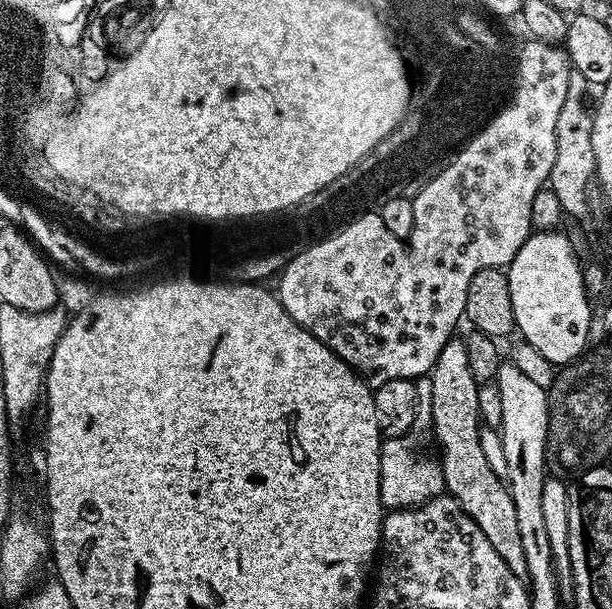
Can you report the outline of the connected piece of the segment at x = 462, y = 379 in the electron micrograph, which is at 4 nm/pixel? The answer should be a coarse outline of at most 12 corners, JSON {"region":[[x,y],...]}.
{"region":[[461,337],[428,375],[445,493],[526,578],[509,485],[480,449]]}

